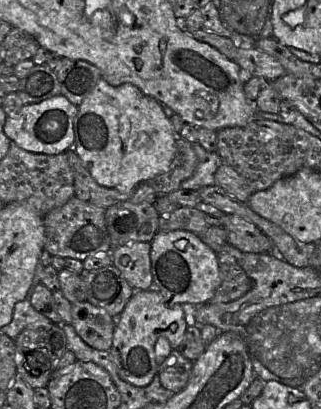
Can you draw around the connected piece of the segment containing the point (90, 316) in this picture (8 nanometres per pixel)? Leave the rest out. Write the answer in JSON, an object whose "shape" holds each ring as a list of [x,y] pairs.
{"shape":[[[88,301],[79,302],[72,305],[71,316],[71,324],[87,345],[98,350],[111,349],[116,319],[106,310]]]}

